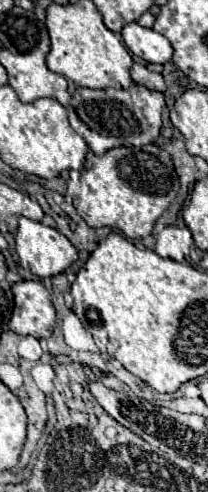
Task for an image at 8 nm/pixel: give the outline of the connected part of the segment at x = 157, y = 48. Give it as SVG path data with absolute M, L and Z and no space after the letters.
M136 21L126 23L122 27L120 35L122 35L122 41L126 43L126 47L148 63L166 63L172 57L170 41L164 35L156 33L154 29L142 27Z

